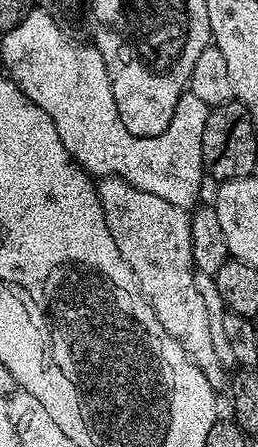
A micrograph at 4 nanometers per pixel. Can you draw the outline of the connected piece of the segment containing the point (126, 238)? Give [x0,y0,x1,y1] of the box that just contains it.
[97,177,228,386]

